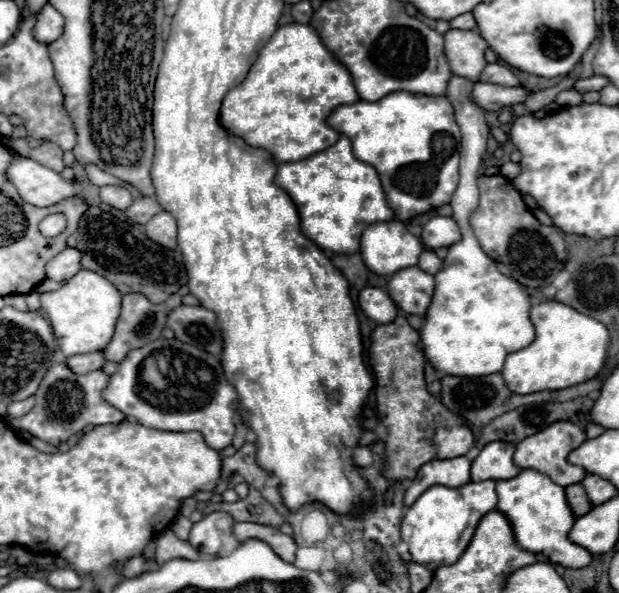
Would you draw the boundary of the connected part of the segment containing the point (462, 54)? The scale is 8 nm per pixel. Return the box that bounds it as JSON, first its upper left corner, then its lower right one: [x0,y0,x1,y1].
[444,29,488,83]

